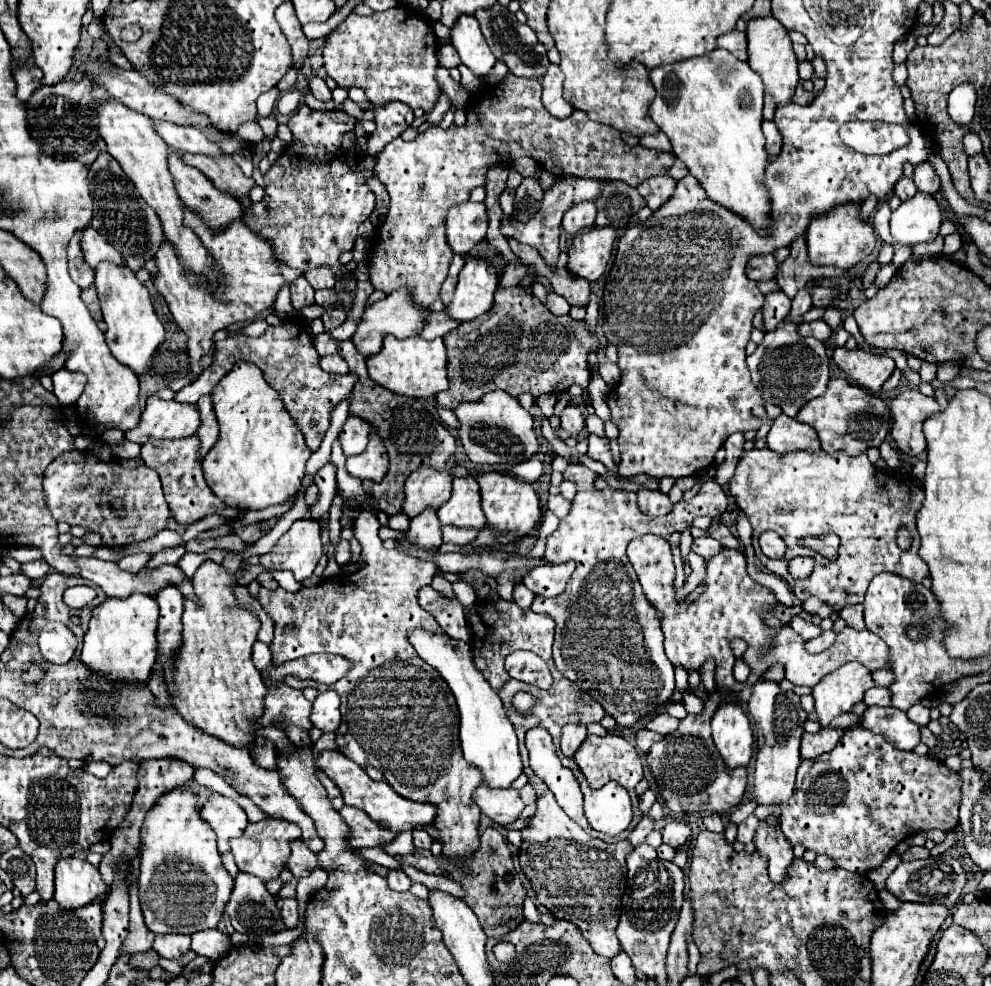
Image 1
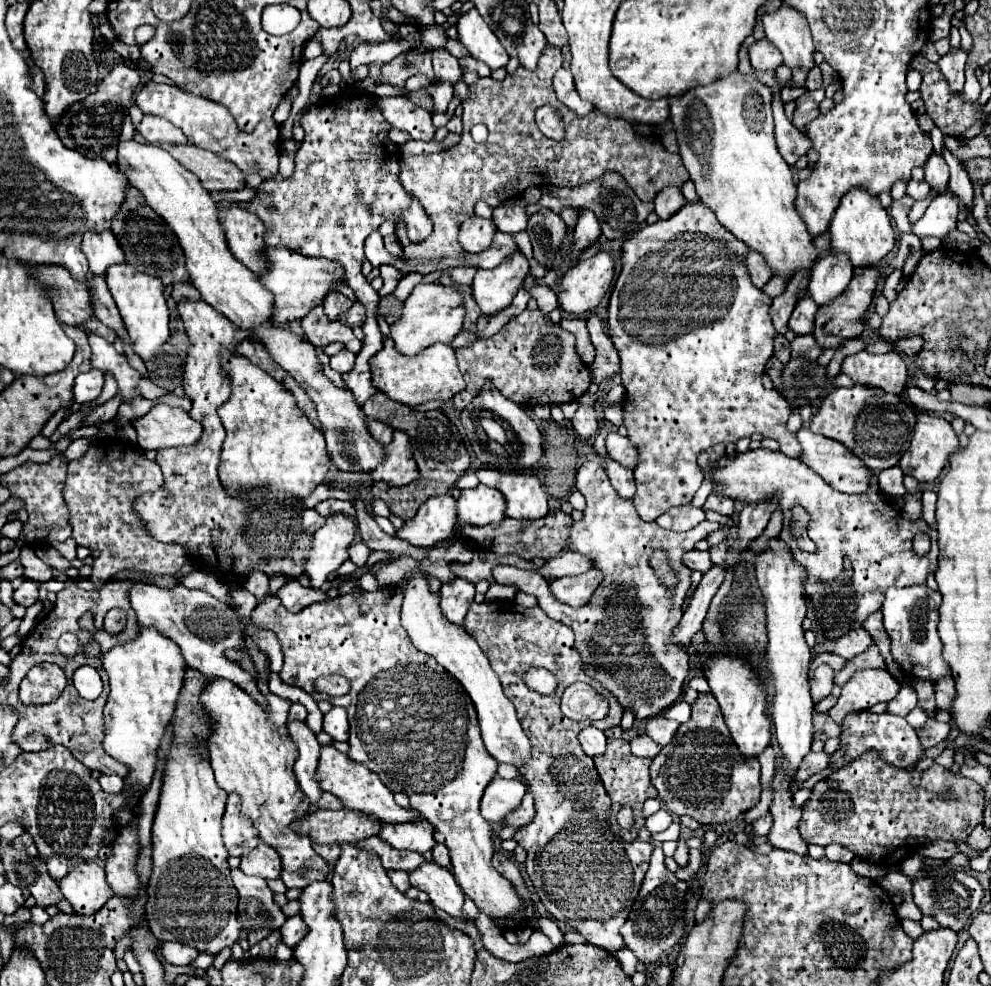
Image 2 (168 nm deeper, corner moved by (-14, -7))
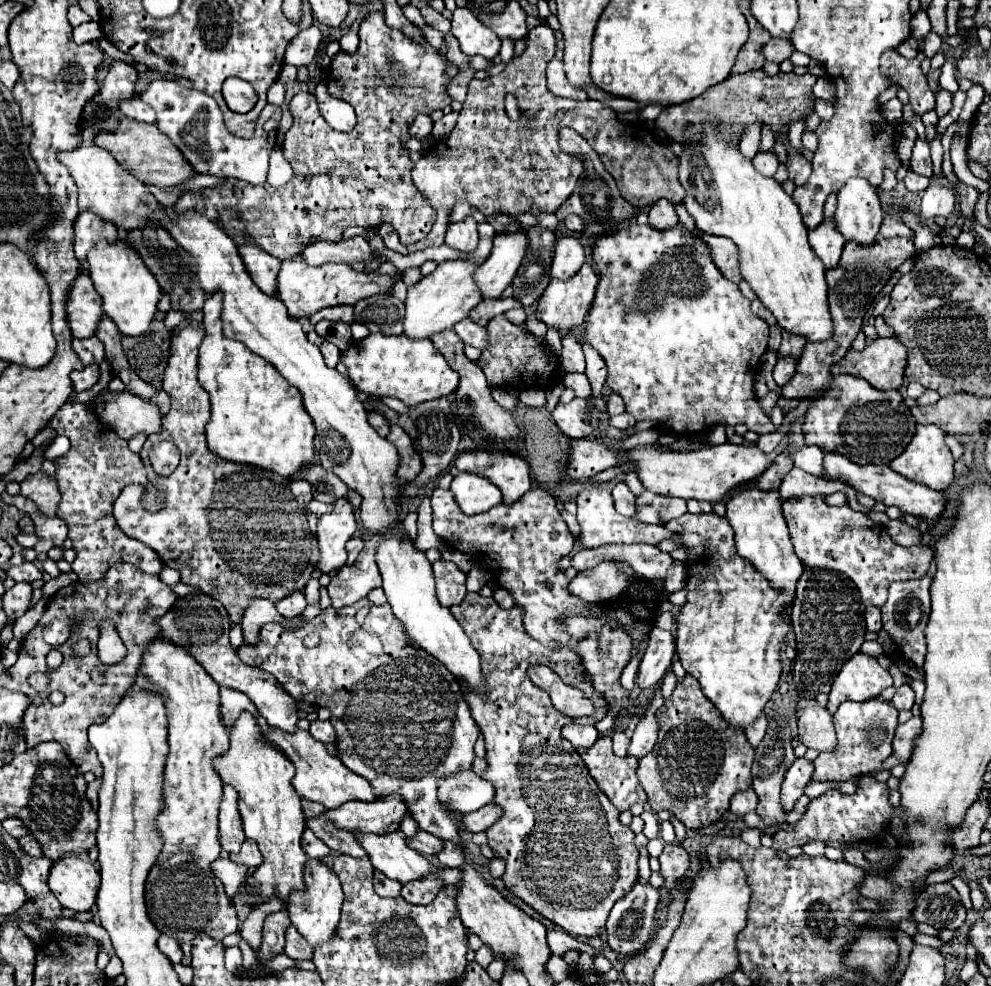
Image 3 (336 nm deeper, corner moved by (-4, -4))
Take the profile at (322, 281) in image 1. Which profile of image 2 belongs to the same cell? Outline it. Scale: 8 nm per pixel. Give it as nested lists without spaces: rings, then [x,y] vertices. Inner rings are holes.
[[[329,294],[323,302],[323,308],[325,308],[325,316],[329,320],[339,320],[341,314],[345,314],[349,308],[353,306],[353,302],[343,296],[343,294]]]

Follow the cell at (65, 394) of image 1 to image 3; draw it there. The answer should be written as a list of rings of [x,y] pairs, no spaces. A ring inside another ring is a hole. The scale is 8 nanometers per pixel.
[[[89,365],[89,367],[83,367],[81,371],[71,373],[71,381],[73,381],[75,391],[91,389],[97,383],[97,379],[99,379],[99,367],[97,365]]]

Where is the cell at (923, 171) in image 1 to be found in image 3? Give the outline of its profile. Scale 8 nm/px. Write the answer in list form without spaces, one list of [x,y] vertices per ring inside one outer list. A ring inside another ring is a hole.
[[[917,139],[915,147],[913,147],[913,155],[911,155],[911,171],[931,177],[933,169],[931,169],[931,157],[929,157],[929,143]]]

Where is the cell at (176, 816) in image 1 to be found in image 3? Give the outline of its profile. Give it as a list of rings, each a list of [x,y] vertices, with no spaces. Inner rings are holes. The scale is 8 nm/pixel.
[[[165,639],[149,643],[135,683],[137,687],[153,687],[153,691],[165,695],[169,729],[169,753],[163,771],[163,809],[155,819],[163,849],[145,883],[147,915],[161,933],[181,945],[185,953],[183,963],[189,963],[191,941],[197,935],[221,941],[239,929],[233,903],[225,895],[223,883],[209,869],[211,861],[221,853],[217,813],[223,795],[223,783],[213,771],[211,759],[229,747],[229,735],[221,721],[217,683],[201,671],[195,659],[185,655],[183,647]]]

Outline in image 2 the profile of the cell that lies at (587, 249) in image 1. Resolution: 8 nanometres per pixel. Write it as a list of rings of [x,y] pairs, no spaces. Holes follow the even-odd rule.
[[[597,252],[589,260],[581,260],[569,268],[559,280],[559,308],[569,318],[583,318],[583,314],[597,308],[613,282],[613,258],[607,252]]]

